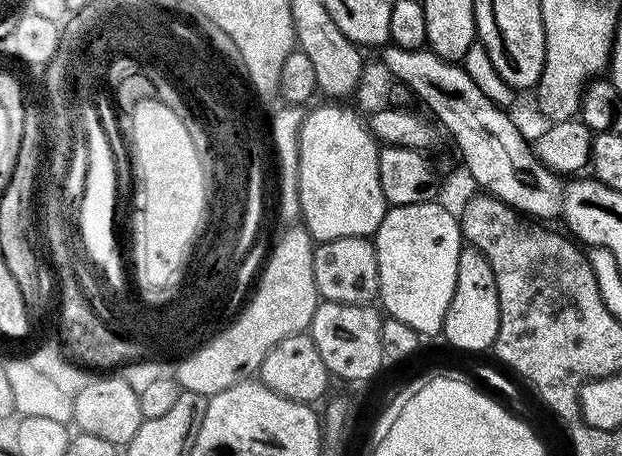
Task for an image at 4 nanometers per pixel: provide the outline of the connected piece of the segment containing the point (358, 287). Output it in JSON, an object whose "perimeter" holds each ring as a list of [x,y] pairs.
{"perimeter":[[[338,237],[325,243],[315,244],[314,257],[314,285],[316,294],[321,300],[329,303],[345,303],[346,305],[371,304],[377,298],[380,290],[378,277],[378,257],[376,245],[371,238]]]}

